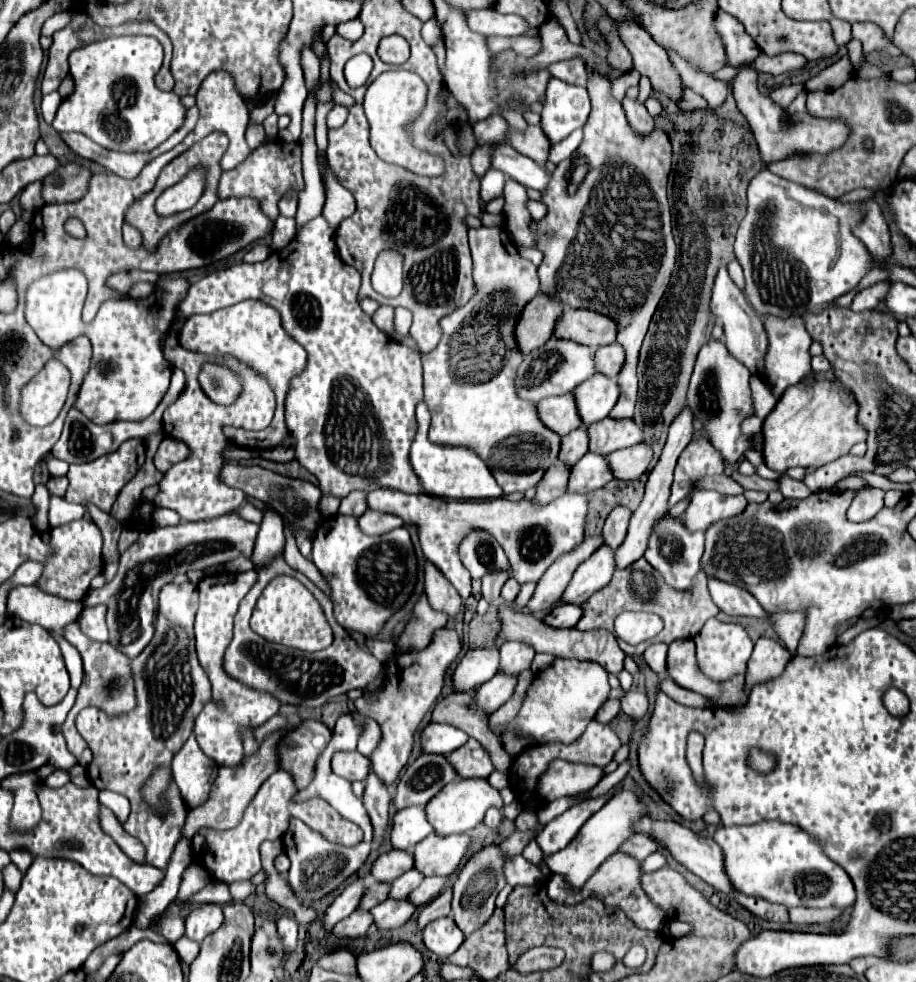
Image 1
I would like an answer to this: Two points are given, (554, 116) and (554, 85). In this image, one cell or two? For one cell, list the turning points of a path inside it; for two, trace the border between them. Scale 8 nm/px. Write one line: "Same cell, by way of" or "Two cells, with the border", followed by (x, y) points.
Same cell, by way of (561, 107)

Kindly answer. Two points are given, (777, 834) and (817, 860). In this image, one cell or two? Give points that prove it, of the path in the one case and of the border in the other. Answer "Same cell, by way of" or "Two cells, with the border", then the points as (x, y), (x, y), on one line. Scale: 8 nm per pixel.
Same cell, by way of (802, 863)

